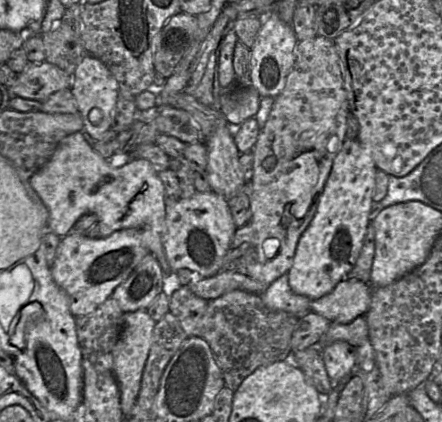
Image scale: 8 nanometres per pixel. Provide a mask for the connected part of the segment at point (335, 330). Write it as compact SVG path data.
M359 316L348 324L331 323L329 329L316 346L322 350L334 341L346 341L354 347L359 347L369 339L369 327L365 316Z

